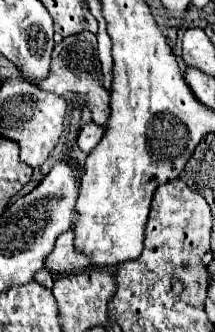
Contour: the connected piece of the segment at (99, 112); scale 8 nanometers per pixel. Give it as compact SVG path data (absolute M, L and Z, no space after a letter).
M80 32L76 36L64 38L58 46L54 46L52 52L52 70L46 80L42 80L38 86L42 90L54 92L54 94L66 94L66 92L80 92L80 96L86 98L86 104L92 112L92 120L106 128L108 116L110 116L110 96L106 94L100 78L100 60L98 60L98 42L96 36L90 32Z

